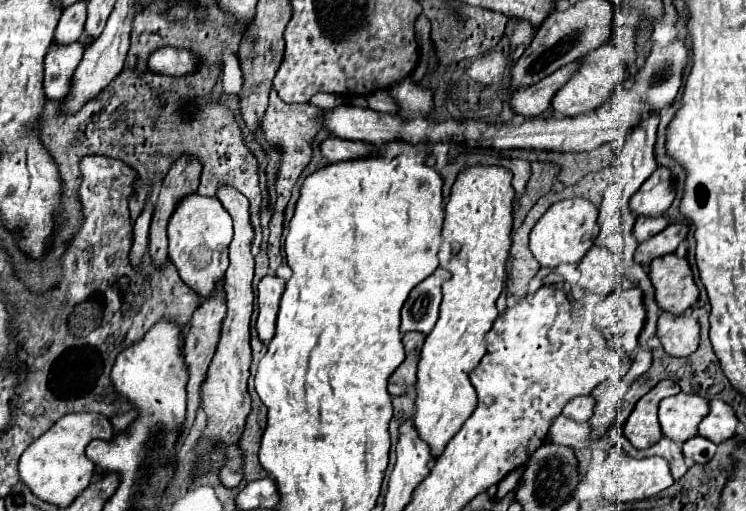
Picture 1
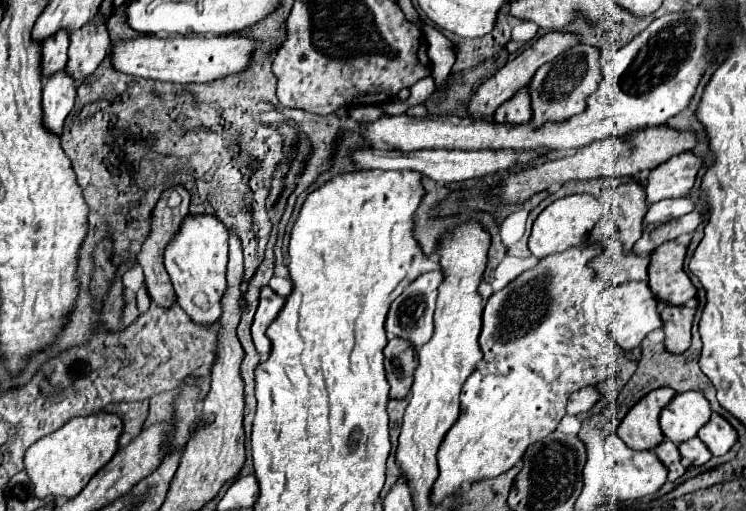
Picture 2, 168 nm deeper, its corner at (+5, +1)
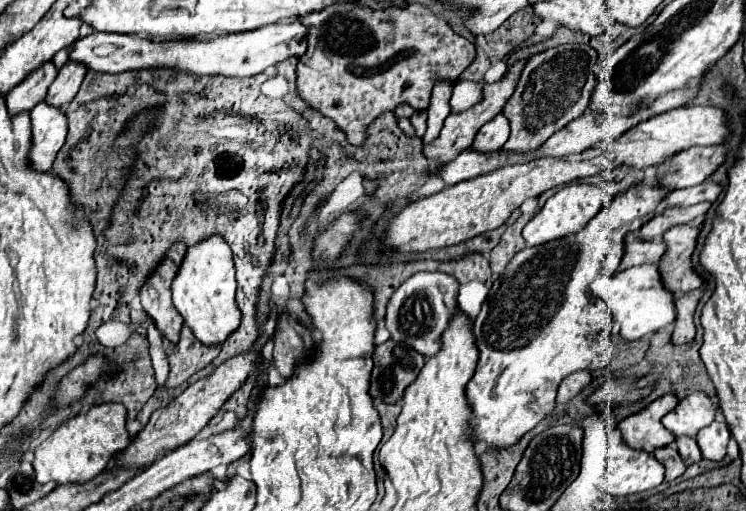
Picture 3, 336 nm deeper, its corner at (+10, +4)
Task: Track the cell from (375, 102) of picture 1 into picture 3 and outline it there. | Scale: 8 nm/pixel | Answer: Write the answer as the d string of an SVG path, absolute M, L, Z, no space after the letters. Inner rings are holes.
M416 110L416 112L410 116L410 122L412 122L418 138L422 138L424 132L426 132L426 118L428 118L428 112L426 112L426 110Z

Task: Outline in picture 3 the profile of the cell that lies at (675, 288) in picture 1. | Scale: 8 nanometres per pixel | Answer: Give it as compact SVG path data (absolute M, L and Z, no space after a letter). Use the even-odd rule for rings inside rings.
M688 224L674 226L664 234L666 252L658 262L658 270L664 288L670 290L672 294L686 294L703 284L703 278L694 272L690 264L696 238L698 238L698 228Z

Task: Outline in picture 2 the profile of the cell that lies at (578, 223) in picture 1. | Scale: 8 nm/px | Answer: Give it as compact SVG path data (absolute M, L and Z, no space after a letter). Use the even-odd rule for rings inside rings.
M577 193L577 195L567 195L563 199L553 201L549 207L545 207L539 217L533 223L533 231L529 235L529 251L533 257L543 259L553 253L563 253L573 245L583 245L603 215L603 205L589 193Z

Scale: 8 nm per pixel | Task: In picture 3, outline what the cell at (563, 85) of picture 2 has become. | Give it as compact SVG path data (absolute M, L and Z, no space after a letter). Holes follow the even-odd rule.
M562 44L528 60L522 70L516 92L506 102L506 118L510 118L510 138L504 144L506 150L526 152L542 146L546 138L562 130L568 122L584 114L590 94L596 84L596 62L598 54L588 44Z

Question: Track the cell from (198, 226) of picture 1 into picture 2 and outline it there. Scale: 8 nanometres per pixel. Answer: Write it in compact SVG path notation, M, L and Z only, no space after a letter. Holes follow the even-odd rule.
M187 215L179 233L165 249L165 269L171 277L177 303L183 311L197 321L197 325L213 325L219 321L223 309L221 299L227 291L227 259L229 259L229 233L225 225L213 215Z

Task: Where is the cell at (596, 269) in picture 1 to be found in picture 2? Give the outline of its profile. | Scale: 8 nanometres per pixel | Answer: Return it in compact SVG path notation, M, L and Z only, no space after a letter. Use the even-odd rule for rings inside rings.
M607 239L603 243L603 253L591 261L591 267L595 269L597 277L603 281L609 281L613 285L625 283L625 281L629 281L629 277L647 279L647 265L649 265L647 257L639 259L637 255L623 253L621 241L615 241L615 239ZM637 261L641 263L639 269L635 265Z

